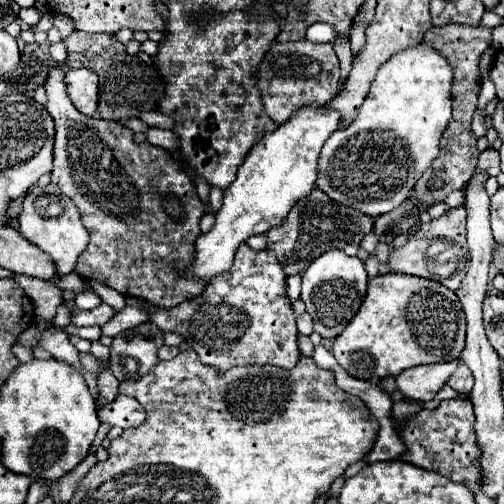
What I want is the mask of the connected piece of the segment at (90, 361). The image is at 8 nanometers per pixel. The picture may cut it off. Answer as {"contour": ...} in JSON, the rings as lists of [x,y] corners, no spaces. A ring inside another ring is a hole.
{"contour":[[[80,353],[80,363],[82,363],[82,367],[86,369],[86,371],[90,371],[90,373],[94,373],[96,377],[106,369],[92,353]]]}

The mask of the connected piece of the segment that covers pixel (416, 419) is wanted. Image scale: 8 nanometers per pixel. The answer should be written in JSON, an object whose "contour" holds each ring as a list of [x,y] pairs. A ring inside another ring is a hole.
{"contour":[[[446,399],[434,411],[418,411],[400,427],[400,439],[406,445],[406,453],[400,459],[416,467],[436,471],[476,493],[482,489],[484,477],[480,467],[482,451],[476,441],[474,423],[476,415],[470,399]]]}

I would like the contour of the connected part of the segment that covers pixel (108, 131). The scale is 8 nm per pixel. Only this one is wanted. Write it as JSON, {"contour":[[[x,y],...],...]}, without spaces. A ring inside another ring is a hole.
{"contour":[[[60,65],[50,67],[44,89],[48,95],[46,109],[50,111],[56,123],[54,169],[50,177],[52,183],[58,185],[62,195],[74,201],[80,219],[90,233],[90,243],[78,257],[76,273],[82,279],[94,279],[98,283],[116,289],[126,297],[138,297],[158,307],[176,307],[178,303],[202,293],[204,283],[190,283],[190,279],[178,279],[178,271],[182,271],[182,267],[188,267],[194,259],[194,239],[200,233],[200,219],[208,207],[206,203],[200,201],[190,175],[178,165],[178,161],[174,161],[168,155],[166,149],[150,145],[148,141],[138,143],[134,139],[132,129],[114,121],[102,121],[82,115],[72,105],[66,93],[64,69]],[[168,197],[178,199],[182,207],[180,219],[172,219],[168,215],[166,211]]]}

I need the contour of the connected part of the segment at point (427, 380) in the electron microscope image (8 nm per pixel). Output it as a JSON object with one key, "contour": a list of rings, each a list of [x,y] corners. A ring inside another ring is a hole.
{"contour":[[[458,359],[450,363],[436,363],[436,365],[406,369],[400,375],[396,375],[396,387],[408,399],[430,401],[446,385],[456,365],[458,365]]]}

